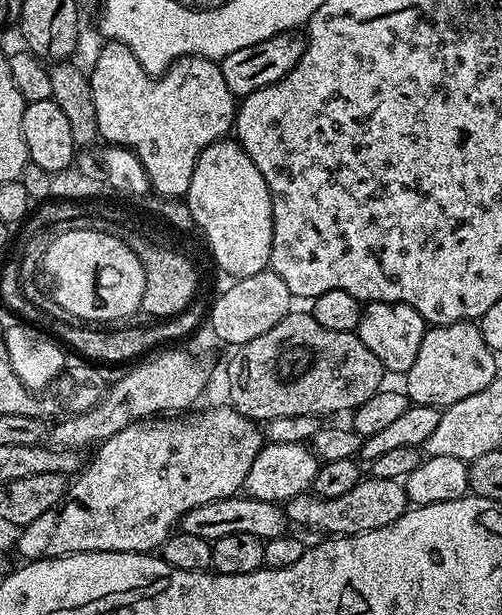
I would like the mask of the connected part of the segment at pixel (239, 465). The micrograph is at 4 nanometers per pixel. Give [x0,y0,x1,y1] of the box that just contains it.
[18,404,263,559]

